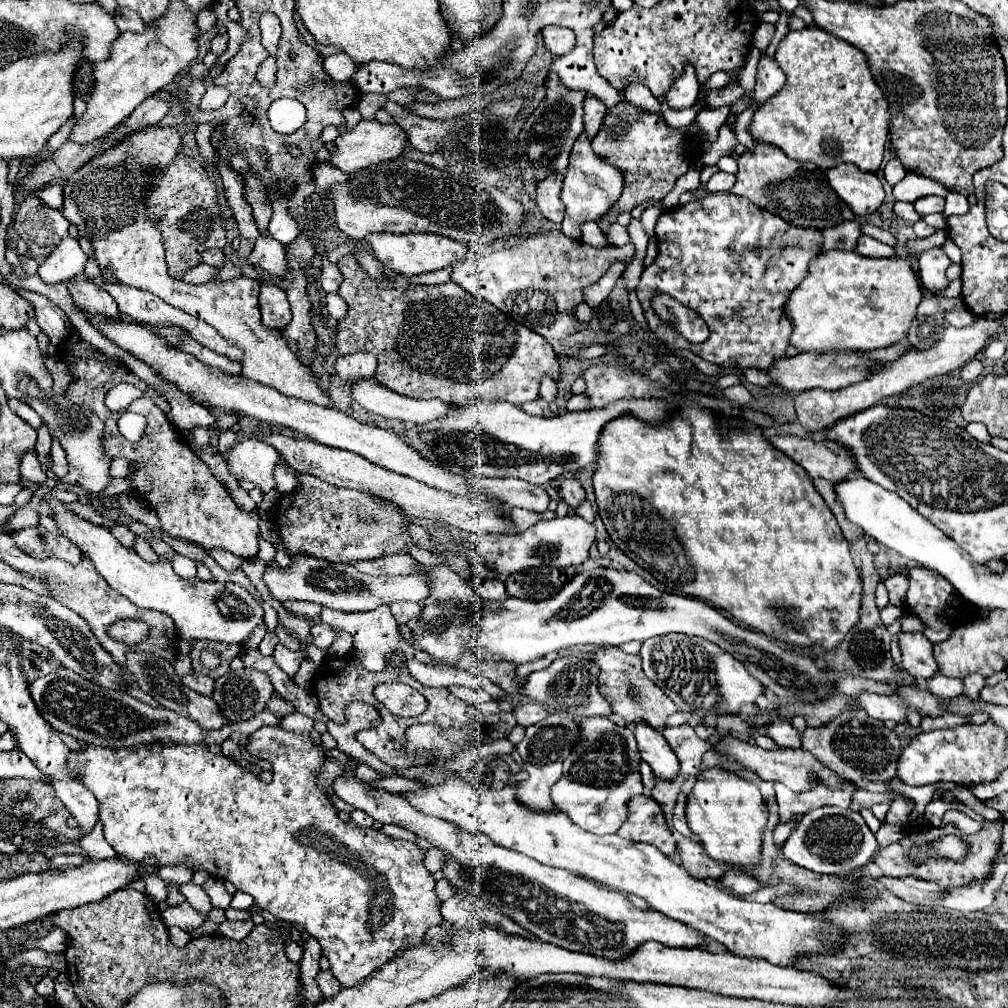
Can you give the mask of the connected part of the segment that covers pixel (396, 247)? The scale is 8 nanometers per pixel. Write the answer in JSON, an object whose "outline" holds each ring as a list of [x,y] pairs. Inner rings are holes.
{"outline":[[[373,233],[373,235],[367,235],[365,241],[373,249],[373,255],[381,261],[381,265],[387,271],[391,271],[395,275],[403,275],[403,277],[413,277],[413,275],[449,267],[467,253],[465,245],[461,245],[449,237],[433,235],[433,233],[405,233],[405,235]]]}

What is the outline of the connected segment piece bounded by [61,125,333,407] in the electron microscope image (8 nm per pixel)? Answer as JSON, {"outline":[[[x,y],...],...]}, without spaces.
{"outline":[[[143,127],[127,135],[121,143],[117,143],[97,159],[91,159],[91,163],[87,163],[85,167],[79,167],[77,175],[73,175],[73,179],[67,179],[63,187],[61,211],[65,213],[65,219],[77,227],[81,237],[87,237],[91,241],[91,259],[101,269],[111,271],[117,281],[155,293],[165,303],[179,307],[185,313],[213,325],[221,337],[239,345],[245,351],[243,377],[267,387],[275,387],[283,395],[323,407],[333,407],[333,401],[321,389],[311,369],[297,359],[281,333],[261,325],[257,303],[261,285],[259,281],[239,277],[229,283],[209,281],[203,285],[187,285],[169,277],[163,255],[159,217],[145,203],[145,193],[149,193],[151,183],[155,183],[157,179],[157,173],[173,163],[175,155],[181,151],[183,135],[185,133],[177,127]]]}

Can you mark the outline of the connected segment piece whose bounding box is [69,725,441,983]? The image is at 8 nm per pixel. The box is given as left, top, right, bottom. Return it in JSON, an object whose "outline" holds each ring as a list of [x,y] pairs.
{"outline":[[[275,725],[275,727],[261,727],[259,731],[255,731],[247,741],[247,753],[271,763],[271,767],[273,767],[273,781],[271,783],[263,783],[255,775],[249,775],[245,769],[241,769],[237,763],[233,763],[233,759],[229,759],[225,755],[213,755],[209,751],[209,747],[205,747],[205,745],[161,745],[161,743],[153,743],[153,745],[137,745],[137,747],[127,747],[127,749],[87,747],[85,751],[69,755],[69,767],[87,785],[87,789],[97,797],[99,819],[105,825],[107,843],[115,849],[117,855],[123,855],[123,857],[127,857],[131,861],[139,861],[139,863],[153,859],[159,867],[183,863],[191,871],[203,869],[215,879],[231,881],[237,887],[237,891],[249,893],[261,909],[269,911],[277,919],[283,919],[287,923],[293,923],[295,927],[305,929],[311,937],[319,939],[321,951],[329,959],[331,973],[337,977],[339,983],[359,983],[361,979],[371,975],[375,969],[379,969],[381,965],[391,961],[401,947],[405,947],[409,943],[411,945],[421,943],[425,931],[431,925],[441,923],[441,913],[439,913],[441,901],[435,895],[435,879],[423,867],[425,851],[421,851],[411,841],[387,837],[377,829],[359,829],[353,821],[343,823],[337,815],[337,809],[329,801],[327,793],[323,789],[319,789],[317,775],[319,775],[321,765],[327,757],[323,745],[315,745],[309,733],[295,733],[295,731],[283,729],[281,725]]]}

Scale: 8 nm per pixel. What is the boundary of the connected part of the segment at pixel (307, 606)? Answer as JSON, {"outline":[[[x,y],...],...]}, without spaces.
{"outline":[[[289,601],[289,603],[283,603],[283,607],[297,615],[297,617],[303,617],[303,619],[317,619],[321,615],[321,605],[317,603],[307,603],[307,601]]]}

